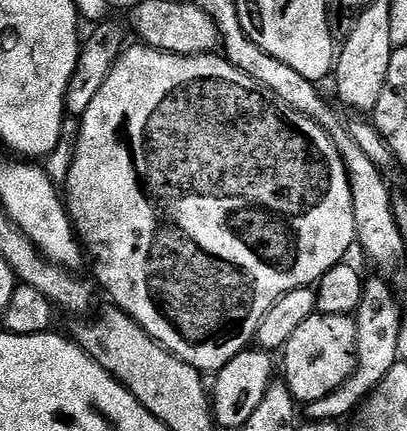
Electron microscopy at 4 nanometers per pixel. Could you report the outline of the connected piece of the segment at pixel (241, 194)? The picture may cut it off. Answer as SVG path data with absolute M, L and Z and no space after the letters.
M138 45L139 47L128 46L120 55L119 59L113 65L113 69L109 73L109 77L105 81L105 85L101 85L101 93L97 93L97 97L93 101L93 105L89 105L89 109L85 109L85 113L78 120L79 123L79 140L75 143L75 160L71 163L71 168L67 171L67 195L65 191L65 206L71 216L71 226L75 229L75 234L82 246L85 248L86 258L89 260L89 267L95 270L94 282L107 290L107 295L112 304L118 307L120 311L124 311L133 321L137 321L137 325L141 325L141 329L145 329L145 333L149 333L151 339L156 339L169 353L173 353L181 361L185 361L189 365L197 368L200 373L217 373L227 364L233 357L237 357L243 351L248 350L252 346L257 329L261 325L261 321L265 317L265 313L269 313L269 309L278 299L285 293L289 293L293 289L301 289L318 284L319 278L329 269L333 269L339 263L344 262L348 258L347 250L352 246L356 246L355 237L355 218L353 217L353 197L349 189L349 177L347 170L343 164L343 159L337 153L337 149L331 144L331 138L320 129L312 119L305 117L301 113L297 113L293 108L286 107L284 103L279 102L274 95L270 95L262 85L257 81L253 81L253 77L249 77L245 73L241 73L241 69L234 67L228 59L223 58L222 54L212 53L210 55L171 55L168 51L158 51L146 45Z

